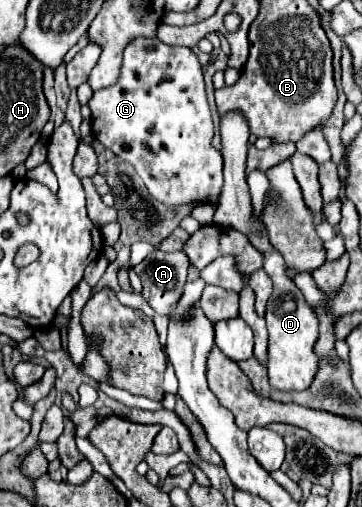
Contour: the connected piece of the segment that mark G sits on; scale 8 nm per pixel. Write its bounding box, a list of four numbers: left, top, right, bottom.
[89,37,223,207]

